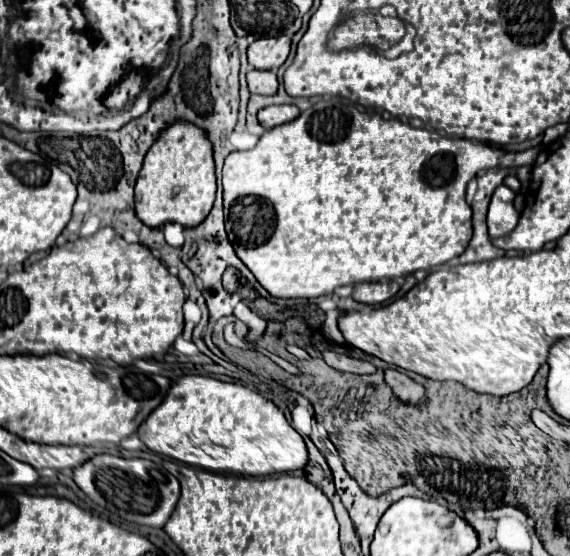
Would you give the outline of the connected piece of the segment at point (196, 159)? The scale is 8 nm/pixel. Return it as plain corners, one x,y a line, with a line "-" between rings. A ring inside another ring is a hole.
176,122
158,136
144,158
136,180
136,216
150,228
176,222
194,228
206,220
216,200
216,176
212,144
206,134
190,122

